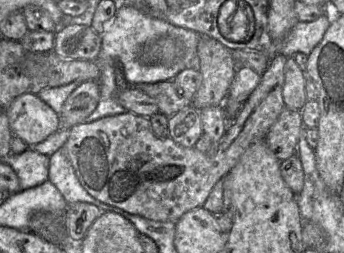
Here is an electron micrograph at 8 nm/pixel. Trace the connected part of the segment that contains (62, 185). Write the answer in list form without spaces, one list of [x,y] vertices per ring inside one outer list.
[[[65,147],[49,157],[48,180],[60,191],[67,203],[86,202],[121,215],[121,209],[92,197],[81,185],[75,174]]]

